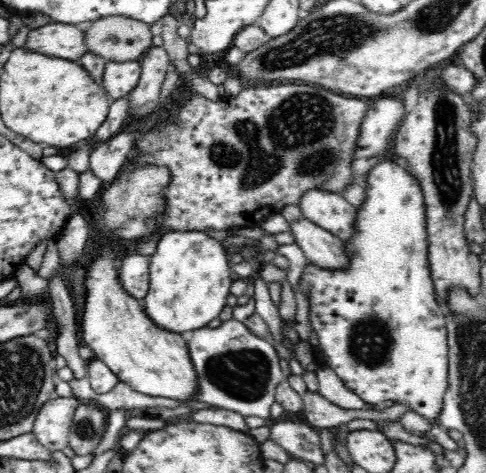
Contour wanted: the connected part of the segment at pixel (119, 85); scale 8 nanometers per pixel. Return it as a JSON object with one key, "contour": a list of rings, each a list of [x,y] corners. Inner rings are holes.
{"contour":[[[108,60],[101,87],[110,100],[117,100],[130,94],[139,82],[141,65],[139,60],[117,62]]]}

